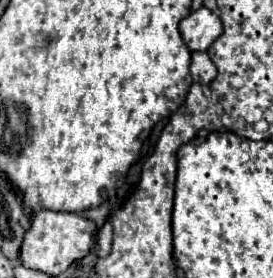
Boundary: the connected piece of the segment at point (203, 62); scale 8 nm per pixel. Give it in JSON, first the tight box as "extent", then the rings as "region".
{"extent":[190,53,218,85],"region":[[[192,53],[190,75],[192,75],[194,83],[208,85],[208,83],[212,83],[216,79],[218,71],[216,71],[216,65],[210,61],[210,57],[206,53]]]}

